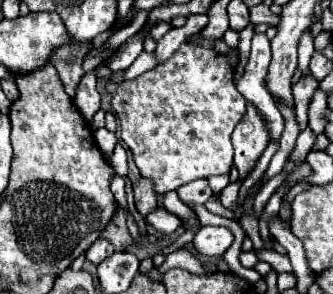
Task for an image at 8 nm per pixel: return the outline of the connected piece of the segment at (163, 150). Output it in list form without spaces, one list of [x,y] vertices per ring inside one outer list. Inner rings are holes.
[[[186,42],[158,68],[138,76],[136,80],[126,80],[118,84],[118,90],[112,98],[112,110],[120,122],[120,136],[132,150],[132,158],[140,168],[140,174],[154,180],[156,192],[160,196],[168,190],[178,190],[180,186],[198,178],[230,174],[230,134],[246,114],[246,100],[242,100],[242,94],[234,88],[232,76],[234,72],[224,54]]]

